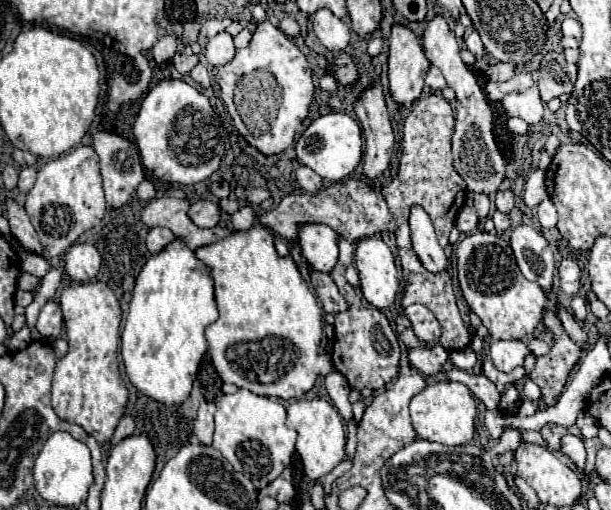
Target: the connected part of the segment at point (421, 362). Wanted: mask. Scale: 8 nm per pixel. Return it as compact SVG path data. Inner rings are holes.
M436 344L434 348L430 348L430 346L410 348L408 360L418 372L422 372L426 376L434 376L440 372L442 364L448 360L448 350L444 350L440 344Z

